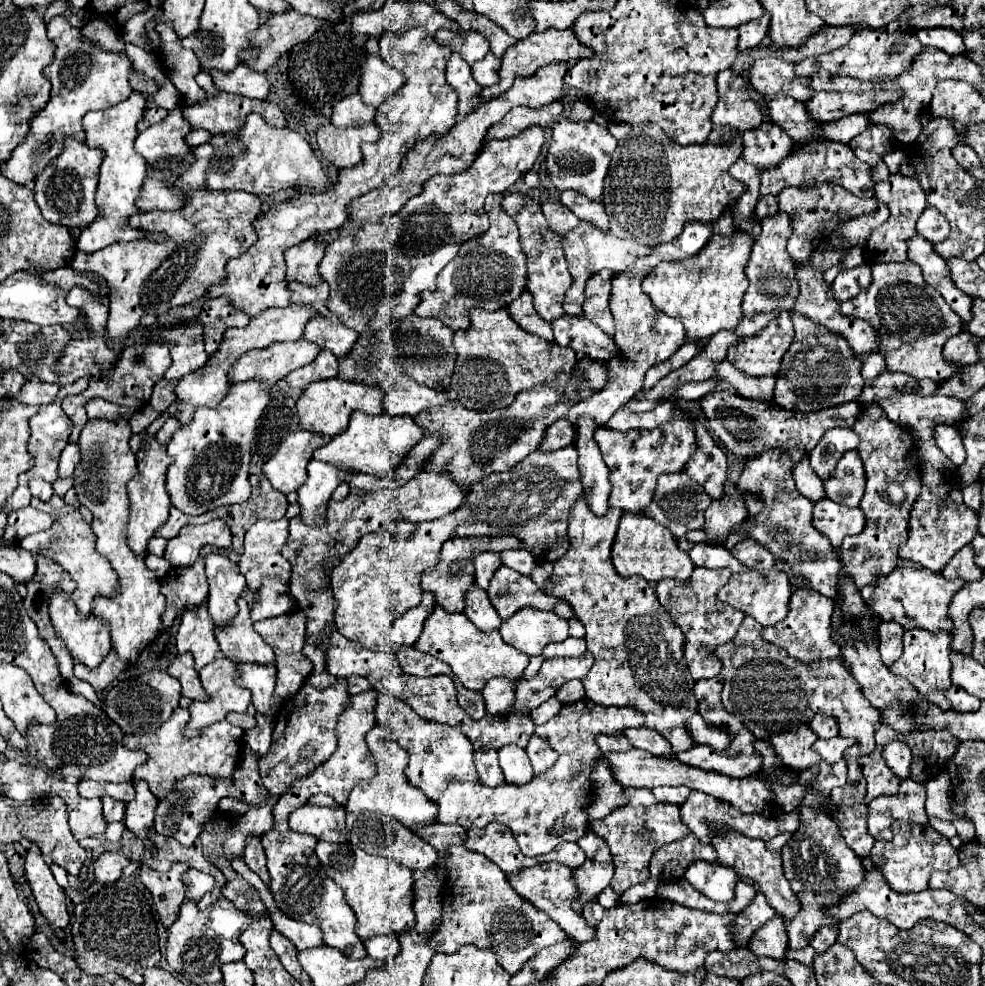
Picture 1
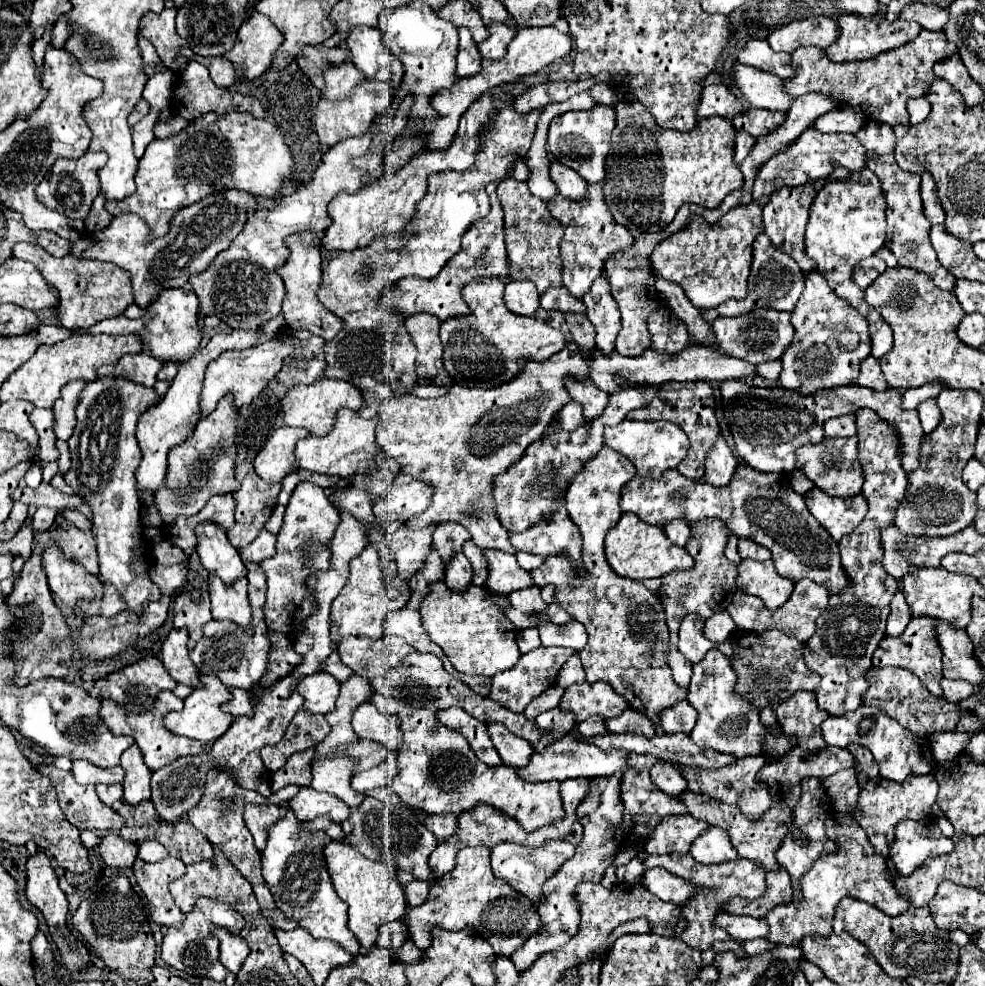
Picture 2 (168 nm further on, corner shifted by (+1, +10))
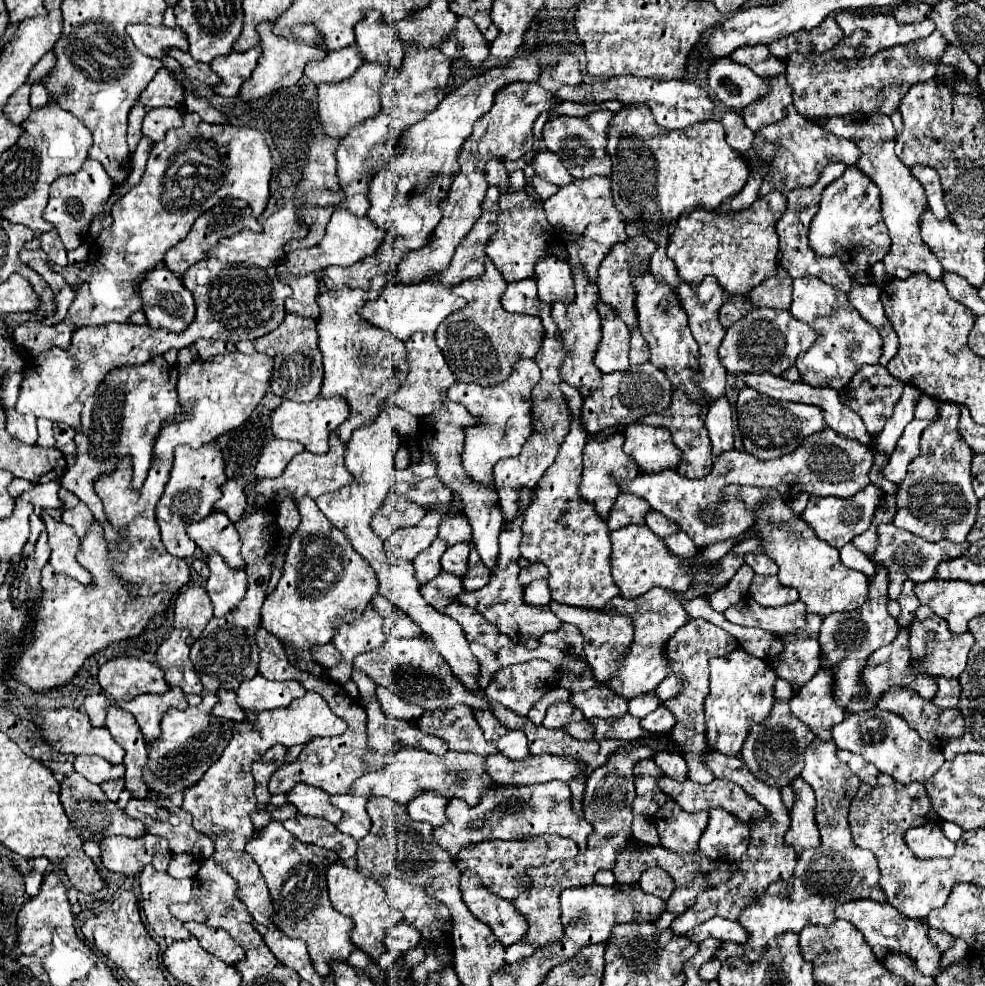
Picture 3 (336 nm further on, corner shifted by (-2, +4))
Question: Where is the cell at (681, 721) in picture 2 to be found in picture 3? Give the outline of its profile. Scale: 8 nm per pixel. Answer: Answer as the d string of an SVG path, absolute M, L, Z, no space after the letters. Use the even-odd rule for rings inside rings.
M664 706L656 708L656 712L648 714L646 718L640 720L640 726L648 732L670 732L672 726L674 726L674 716L672 712L668 712Z

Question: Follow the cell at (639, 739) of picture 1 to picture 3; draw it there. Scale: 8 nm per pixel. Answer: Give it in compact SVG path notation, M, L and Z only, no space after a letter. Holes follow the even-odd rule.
M628 712L620 716L620 720L590 720L594 728L594 740L606 740L606 738L616 738L616 740L638 740L648 736L640 728L640 720L630 716Z

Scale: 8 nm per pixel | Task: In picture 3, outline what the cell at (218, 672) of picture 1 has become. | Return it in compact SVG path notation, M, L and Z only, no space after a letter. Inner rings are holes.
M206 692L202 704L188 706L184 712L170 708L162 716L160 740L148 746L148 770L144 772L144 784L148 784L150 792L158 792L162 796L184 792L186 788L194 786L202 774L222 756L226 744L230 742L232 726L210 726L210 710L216 702L218 696Z

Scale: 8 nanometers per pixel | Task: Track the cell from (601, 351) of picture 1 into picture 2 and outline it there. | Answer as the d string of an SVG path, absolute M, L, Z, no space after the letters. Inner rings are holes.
M563 286L561 288L551 288L541 296L541 308L545 310L557 310L557 312L575 312L575 314L585 314L585 304L577 298L573 298Z

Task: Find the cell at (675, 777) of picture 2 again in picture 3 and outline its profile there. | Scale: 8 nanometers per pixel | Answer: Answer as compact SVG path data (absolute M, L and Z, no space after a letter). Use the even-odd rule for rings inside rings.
M658 752L654 756L654 762L662 768L662 772L674 780L686 780L688 778L688 768L684 764L684 758L680 752Z

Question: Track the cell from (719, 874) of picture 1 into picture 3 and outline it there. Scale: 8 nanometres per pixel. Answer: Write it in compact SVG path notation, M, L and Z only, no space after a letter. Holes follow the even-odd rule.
M722 808L710 810L710 822L700 838L700 852L712 860L734 862L746 852L748 842L750 828L742 820Z

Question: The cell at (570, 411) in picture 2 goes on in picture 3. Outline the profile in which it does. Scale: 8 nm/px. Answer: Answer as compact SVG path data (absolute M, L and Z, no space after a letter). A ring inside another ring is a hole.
M646 362L640 366L632 366L630 370L624 372L604 374L600 378L600 388L596 392L590 392L588 398L584 398L582 420L590 434L596 434L606 428L626 428L628 424L634 424L648 414L664 412L670 400L672 400L670 380L652 362Z

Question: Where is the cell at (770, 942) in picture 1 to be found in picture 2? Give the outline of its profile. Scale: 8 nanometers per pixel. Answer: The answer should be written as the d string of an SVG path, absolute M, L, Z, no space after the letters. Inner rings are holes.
M721 914L715 918L715 924L721 926L723 930L729 932L731 938L747 942L755 938L767 938L769 934L769 924L761 918L753 916L737 916L737 914Z

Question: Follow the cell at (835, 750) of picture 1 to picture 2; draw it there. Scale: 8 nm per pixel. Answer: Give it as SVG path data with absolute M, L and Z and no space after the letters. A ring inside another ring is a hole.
M863 704L849 714L827 718L821 724L821 734L829 746L847 748L847 744L859 744L859 746L869 748L875 762L879 764L881 778L887 778L887 780L903 782L909 774L929 774L933 772L933 766L935 766L929 740L919 738L917 734L905 730L903 726L899 726L897 720L889 718L879 708L873 708L873 706Z

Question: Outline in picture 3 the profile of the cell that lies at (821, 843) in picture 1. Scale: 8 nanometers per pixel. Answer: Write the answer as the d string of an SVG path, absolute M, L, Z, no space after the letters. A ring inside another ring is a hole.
M794 778L790 782L790 788L794 790L794 806L790 810L790 828L784 836L786 844L796 848L796 854L800 854L806 848L816 848L820 846L820 836L818 836L818 826L814 820L814 790L804 784L802 778Z

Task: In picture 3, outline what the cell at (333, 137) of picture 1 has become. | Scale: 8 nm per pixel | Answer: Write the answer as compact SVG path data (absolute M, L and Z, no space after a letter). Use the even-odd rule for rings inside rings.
M368 60L362 62L362 66L350 76L348 80L342 80L340 84L320 84L318 86L318 104L320 104L320 122L324 124L324 130L332 138L344 138L348 130L366 118L374 118L380 108L380 88L384 80L386 68L384 64L368 64Z

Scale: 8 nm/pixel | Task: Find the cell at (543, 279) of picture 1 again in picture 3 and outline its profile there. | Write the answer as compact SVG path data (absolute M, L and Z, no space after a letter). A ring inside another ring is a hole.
M512 192L500 196L500 214L498 214L498 230L488 240L486 254L492 258L496 268L502 272L506 282L524 280L534 276L534 264L540 258L546 258L554 252L552 244L552 226L548 224L544 210L536 206L524 192Z

